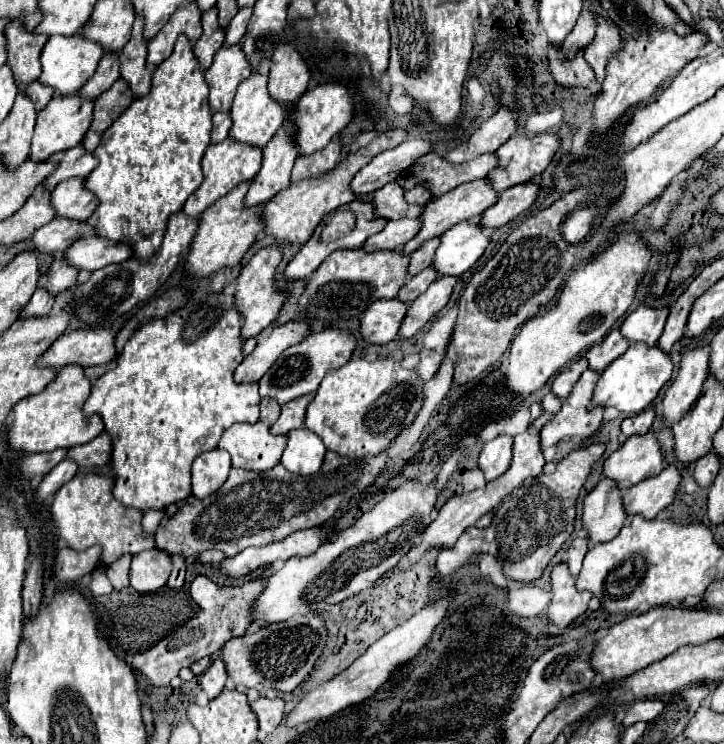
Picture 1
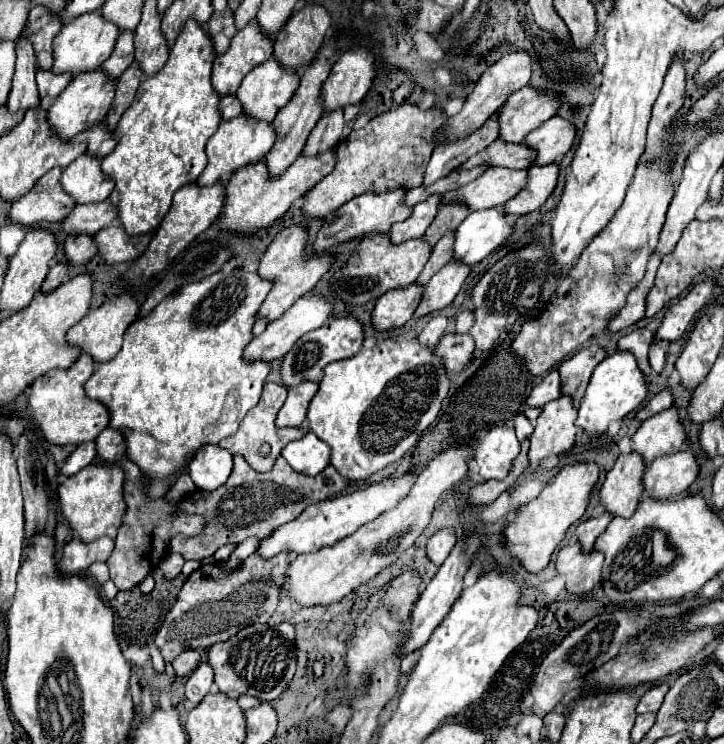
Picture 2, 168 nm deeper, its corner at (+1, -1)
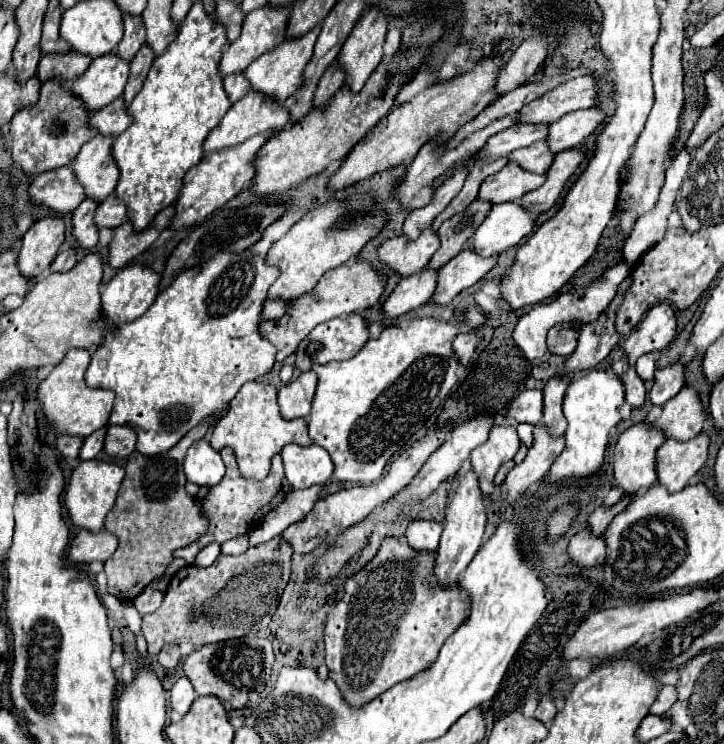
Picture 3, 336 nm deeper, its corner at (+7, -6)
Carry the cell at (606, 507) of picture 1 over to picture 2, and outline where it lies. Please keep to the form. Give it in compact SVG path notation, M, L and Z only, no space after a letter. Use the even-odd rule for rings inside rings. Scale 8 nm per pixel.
M637 452L621 454L617 458L615 466L609 470L599 492L601 504L605 506L607 512L611 512L613 516L623 516L623 518L629 518L635 512L643 496L645 468L647 464L643 456Z

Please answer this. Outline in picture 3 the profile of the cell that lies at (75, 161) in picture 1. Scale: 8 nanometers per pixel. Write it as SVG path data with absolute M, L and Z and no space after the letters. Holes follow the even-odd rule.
M115 99L109 103L109 107L97 111L91 115L89 125L99 131L99 135L121 135L129 127L131 117L127 115L127 107L123 105L123 99Z

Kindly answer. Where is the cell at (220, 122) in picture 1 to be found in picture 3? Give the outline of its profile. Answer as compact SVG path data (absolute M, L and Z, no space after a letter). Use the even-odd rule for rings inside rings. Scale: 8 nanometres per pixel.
M235 73L235 75L229 75L225 81L225 93L229 97L231 103L237 103L241 97L245 97L249 93L249 83L245 83L245 77L243 73Z

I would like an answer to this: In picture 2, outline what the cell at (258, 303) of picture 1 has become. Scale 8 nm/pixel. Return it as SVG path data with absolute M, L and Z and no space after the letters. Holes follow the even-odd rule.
M293 224L283 228L275 240L269 244L267 252L261 258L261 268L259 268L259 276L261 278L269 278L273 284L273 290L269 292L269 296L265 298L265 302L261 304L261 310L257 314L265 316L269 320L279 318L279 314L283 314L291 302L295 302L295 298L311 292L315 288L315 284L323 278L323 274L331 268L335 256L331 254L323 254L323 256L305 256L305 246L307 246L307 228L303 228L301 224Z

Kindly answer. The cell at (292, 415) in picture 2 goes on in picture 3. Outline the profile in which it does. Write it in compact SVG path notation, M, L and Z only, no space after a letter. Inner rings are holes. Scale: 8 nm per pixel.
M315 371L301 373L297 379L287 383L285 387L281 387L277 401L279 401L283 419L291 421L291 419L307 417L311 411L311 399L315 395L315 387L317 387Z

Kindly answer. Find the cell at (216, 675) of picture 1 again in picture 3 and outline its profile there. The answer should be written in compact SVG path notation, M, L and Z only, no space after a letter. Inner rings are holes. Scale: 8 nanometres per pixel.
M181 677L175 685L173 685L173 689L171 689L171 707L175 709L175 711L179 711L179 713L187 713L189 711L189 707L193 705L193 701L197 699L197 693L193 691L193 685L189 683L189 679L185 679L185 677Z

